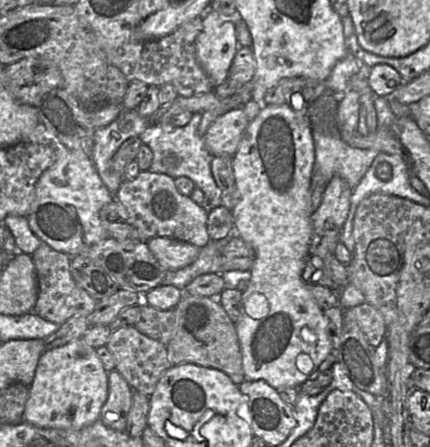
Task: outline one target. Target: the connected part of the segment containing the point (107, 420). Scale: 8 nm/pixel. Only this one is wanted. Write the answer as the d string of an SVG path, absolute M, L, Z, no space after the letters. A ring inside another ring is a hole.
M117 370L109 372L108 386L108 398L101 409L100 420L110 429L125 431L134 390Z

